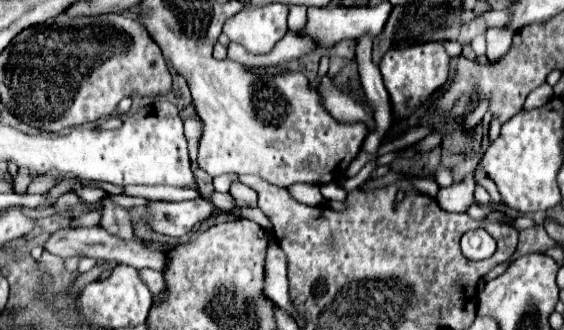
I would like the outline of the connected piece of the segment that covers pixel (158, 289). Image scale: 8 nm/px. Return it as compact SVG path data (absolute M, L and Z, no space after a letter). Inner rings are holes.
M150 268L140 270L140 274L142 274L142 280L148 284L148 288L152 290L154 304L156 304L156 302L162 302L162 298L166 298L166 296L164 296L164 292L166 292L164 276L162 276L160 272L156 272L156 270L150 270Z

